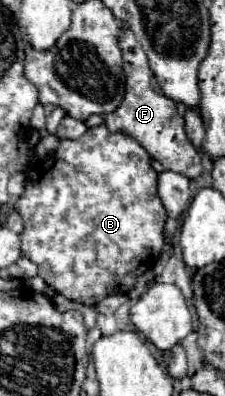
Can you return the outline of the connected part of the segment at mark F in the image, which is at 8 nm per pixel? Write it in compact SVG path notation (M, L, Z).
M121 24L119 46L123 52L123 72L125 72L125 98L117 110L105 114L105 126L111 132L121 132L135 142L139 142L147 154L163 164L165 170L173 170L185 174L187 178L197 178L203 170L199 150L185 136L183 116L177 112L177 104L163 94L157 94L151 88L151 68L147 64L147 56L139 46L137 38L131 34L127 24Z

